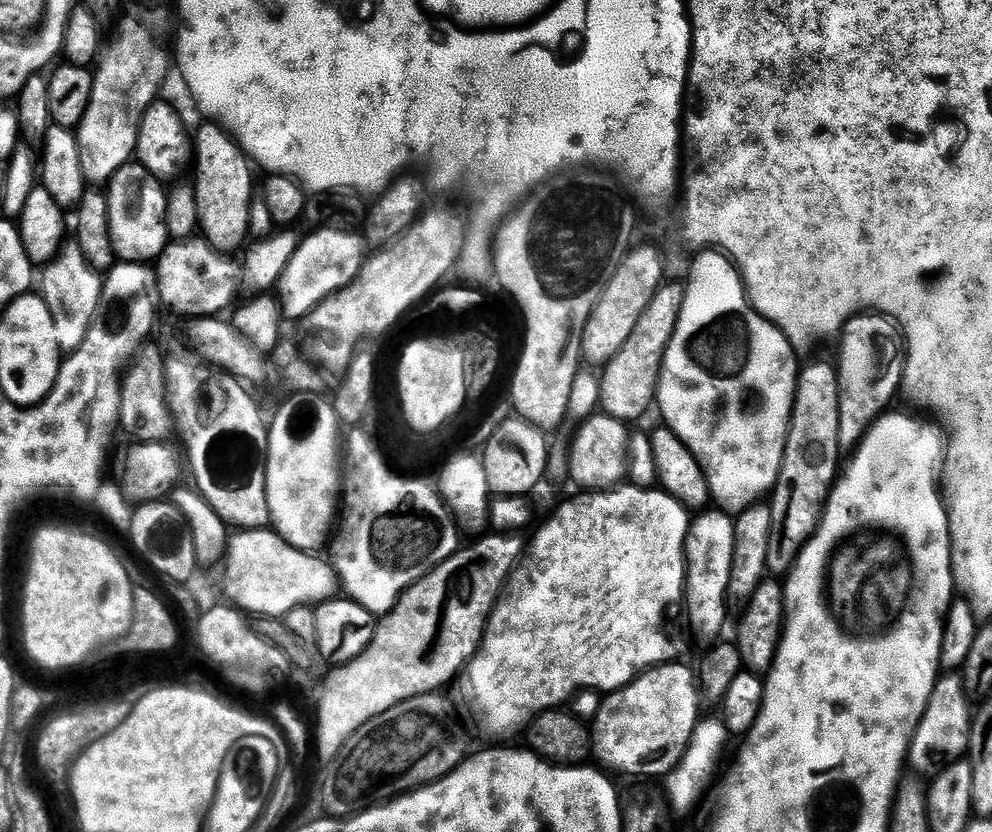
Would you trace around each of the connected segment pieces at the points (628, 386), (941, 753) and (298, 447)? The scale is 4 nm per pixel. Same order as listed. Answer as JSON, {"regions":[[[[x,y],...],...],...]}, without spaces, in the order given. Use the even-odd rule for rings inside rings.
{"regions":[[[[680,283],[661,285],[659,291],[652,296],[650,306],[643,312],[637,326],[630,332],[629,338],[619,348],[619,352],[608,361],[600,374],[600,408],[608,416],[621,422],[636,419],[650,404],[653,397],[656,362],[660,353],[673,334],[682,302],[685,287]],[[660,304],[660,308],[656,308]],[[650,375],[652,377],[650,378]]],[[[944,674],[937,679],[928,705],[924,707],[920,723],[917,724],[916,732],[912,736],[912,742],[908,745],[906,760],[909,765],[912,763],[912,768],[916,772],[935,773],[969,751],[968,732],[970,736],[974,728],[974,712],[973,709],[968,709],[970,696],[959,675],[948,675],[952,676]]],[[[308,398],[303,402],[288,400],[277,410],[272,428],[267,429],[268,461],[263,461],[262,467],[271,527],[290,548],[316,554],[329,543],[334,528],[332,515],[336,508],[338,512],[342,464],[336,461],[336,447],[342,444],[342,423],[327,399]]]]}

